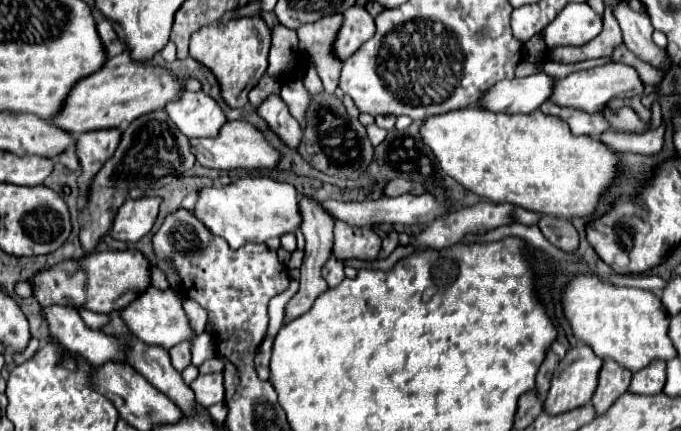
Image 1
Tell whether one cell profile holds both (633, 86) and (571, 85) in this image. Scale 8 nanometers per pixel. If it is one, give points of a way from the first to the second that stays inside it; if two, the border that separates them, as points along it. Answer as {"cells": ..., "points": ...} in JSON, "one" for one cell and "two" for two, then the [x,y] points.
{"cells":"one","points":[[603,77]]}

